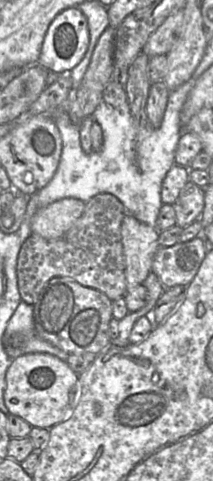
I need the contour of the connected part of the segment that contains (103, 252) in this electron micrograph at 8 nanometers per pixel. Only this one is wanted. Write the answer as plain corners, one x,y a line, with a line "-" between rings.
100,193
85,202
82,215
61,237
45,239
39,235
31,234
22,244
17,258
17,285
21,300
33,306
48,282
56,277
70,278
82,286
96,289
104,293
111,301
124,298
127,286
121,224
126,214
128,213
124,206
114,195

